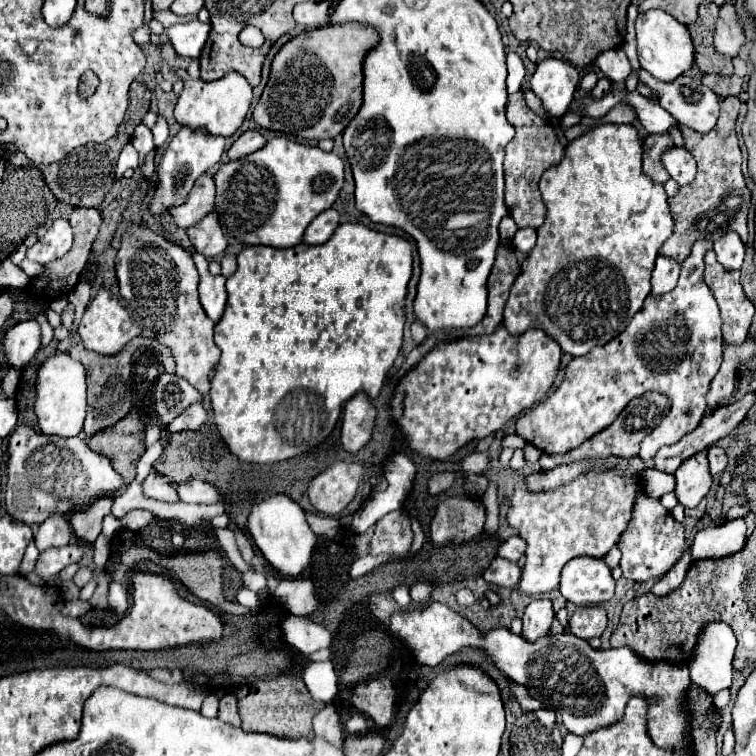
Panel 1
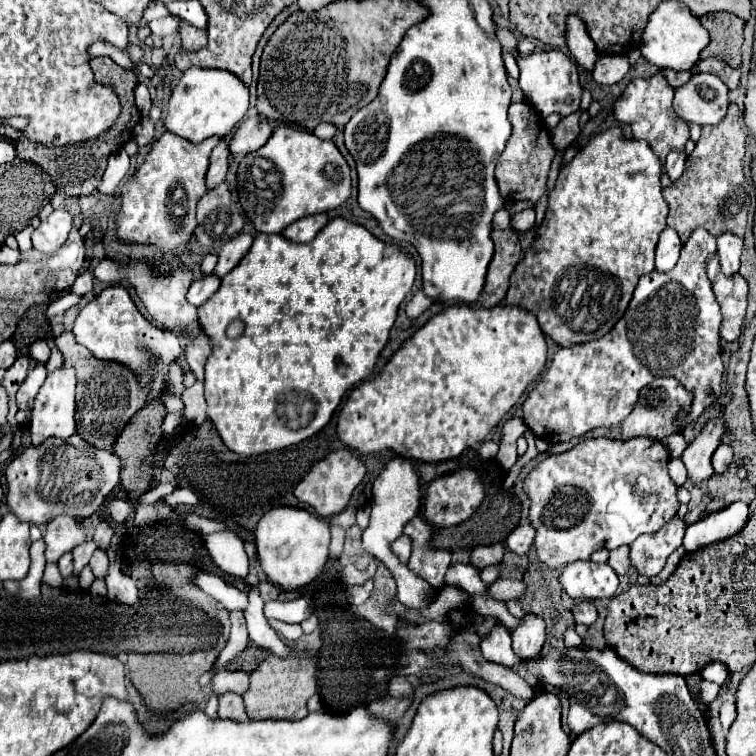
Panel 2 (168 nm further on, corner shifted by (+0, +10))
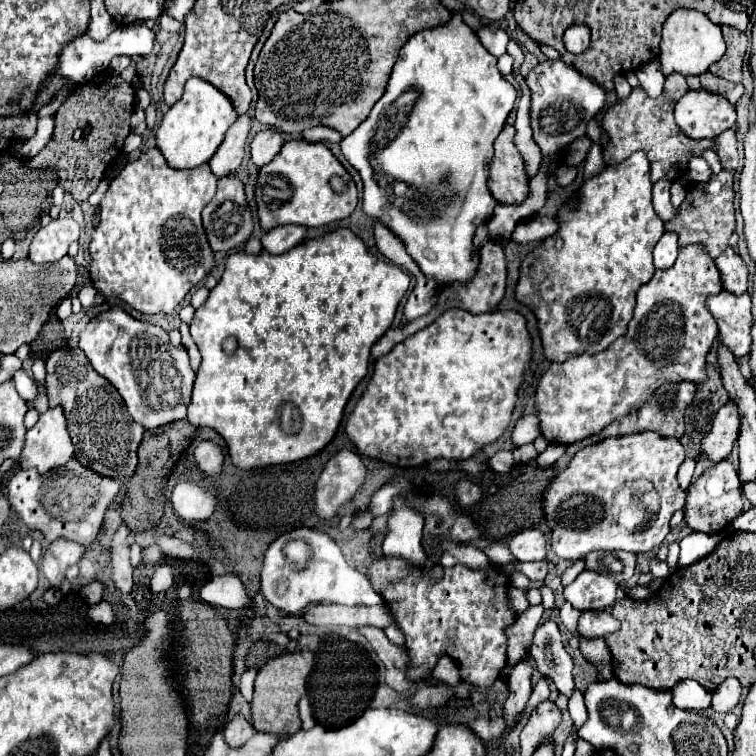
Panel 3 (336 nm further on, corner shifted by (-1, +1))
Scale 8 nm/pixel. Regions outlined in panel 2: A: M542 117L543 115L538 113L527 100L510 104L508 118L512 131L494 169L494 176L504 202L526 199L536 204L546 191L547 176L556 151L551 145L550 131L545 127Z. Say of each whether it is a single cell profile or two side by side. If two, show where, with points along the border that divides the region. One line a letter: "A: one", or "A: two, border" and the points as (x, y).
A: one

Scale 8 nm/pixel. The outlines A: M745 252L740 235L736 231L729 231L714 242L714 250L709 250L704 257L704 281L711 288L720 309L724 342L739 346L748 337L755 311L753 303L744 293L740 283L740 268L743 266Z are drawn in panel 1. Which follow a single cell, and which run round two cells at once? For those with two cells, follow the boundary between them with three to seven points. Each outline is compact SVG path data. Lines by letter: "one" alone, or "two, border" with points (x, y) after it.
A: two, border (714, 250), (716, 259), (723, 266), (727, 269), (739, 270)

